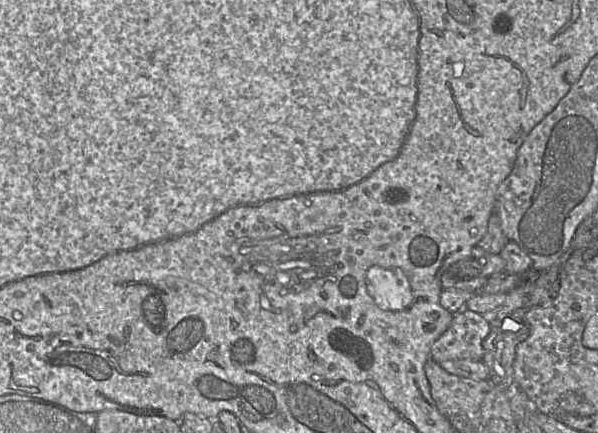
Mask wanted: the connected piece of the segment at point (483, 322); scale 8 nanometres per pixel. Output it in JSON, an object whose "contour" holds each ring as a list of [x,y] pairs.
{"contour":[[[465,307],[453,313],[449,328],[431,345],[431,358],[437,363],[455,359],[482,360],[483,341],[490,332],[488,316],[489,314],[480,314]]]}

